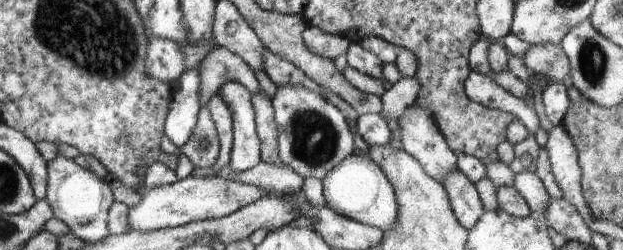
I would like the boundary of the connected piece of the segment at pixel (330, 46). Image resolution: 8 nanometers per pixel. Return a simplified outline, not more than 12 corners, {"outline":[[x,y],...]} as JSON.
{"outline":[[311,25],[302,37],[313,55],[333,60],[352,42]]}

